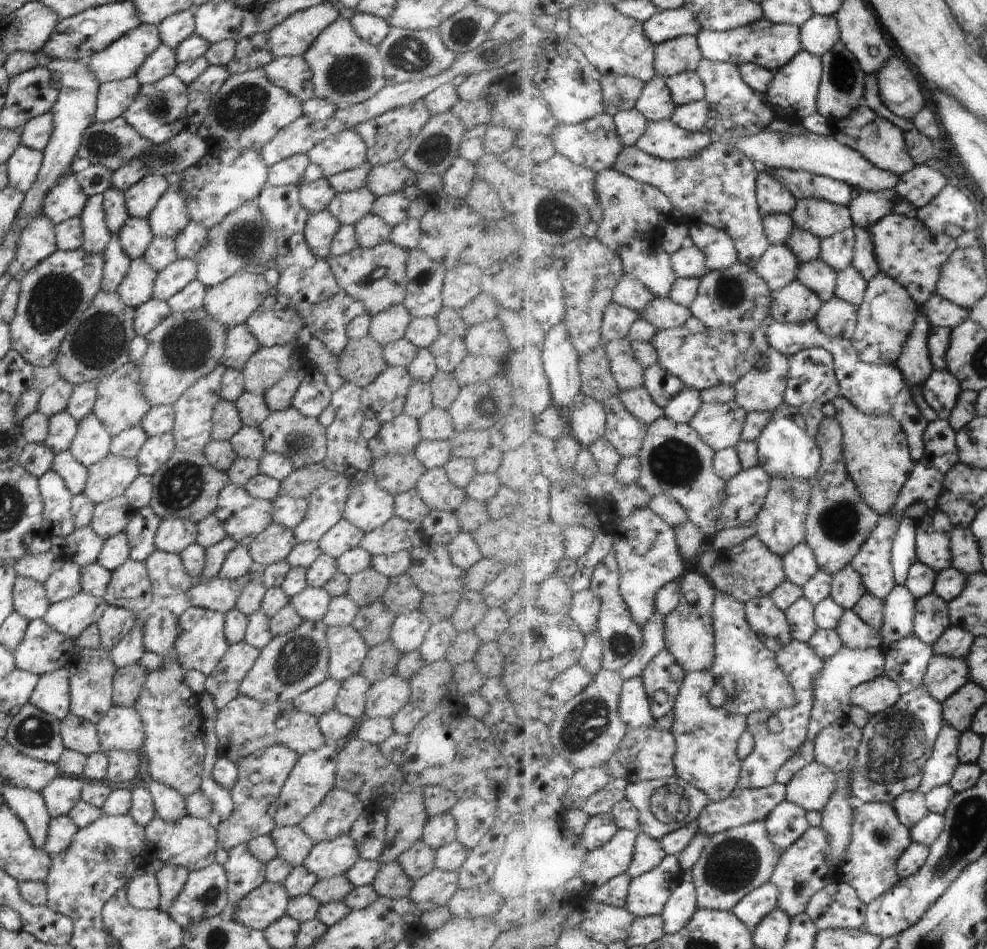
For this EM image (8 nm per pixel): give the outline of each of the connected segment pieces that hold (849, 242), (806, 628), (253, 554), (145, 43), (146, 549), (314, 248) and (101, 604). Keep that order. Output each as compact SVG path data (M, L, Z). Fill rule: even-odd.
M848 228L840 233L828 236L822 239L822 243L823 252L821 256L838 272L840 269L846 269L854 265L857 246L855 228Z
M804 594L803 598L798 600L796 605L787 612L795 635L794 640L810 643L821 630L819 623L815 620L816 608L817 606Z
M271 523L246 546L252 561L262 568L286 560L297 539L292 529Z
M139 25L86 61L99 84L120 81L136 75L146 58L161 44L156 26Z
M150 507L134 511L125 529L128 538L129 559L144 563L157 550L155 539L163 522Z
M328 210L312 213L305 229L306 243L310 250L324 260L330 258L332 240L342 224Z
M81 591L64 601L50 604L42 620L56 632L75 640L88 626L98 623L107 606L101 597Z

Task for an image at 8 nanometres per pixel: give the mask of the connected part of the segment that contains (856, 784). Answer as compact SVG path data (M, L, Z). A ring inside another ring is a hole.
M924 686L907 693L894 708L874 715L863 729L864 737L859 756L851 767L853 779L853 803L864 804L873 801L894 803L909 791L921 791L926 775L927 763L935 754L935 747L943 733L945 723L944 706Z

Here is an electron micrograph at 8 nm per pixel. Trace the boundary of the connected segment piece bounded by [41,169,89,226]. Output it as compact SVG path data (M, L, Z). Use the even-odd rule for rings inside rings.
M68 169L43 199L41 210L55 226L80 218L89 200L75 174L74 170Z

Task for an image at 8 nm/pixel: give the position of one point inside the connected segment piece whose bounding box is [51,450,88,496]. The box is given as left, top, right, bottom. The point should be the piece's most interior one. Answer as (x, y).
(75, 475)

